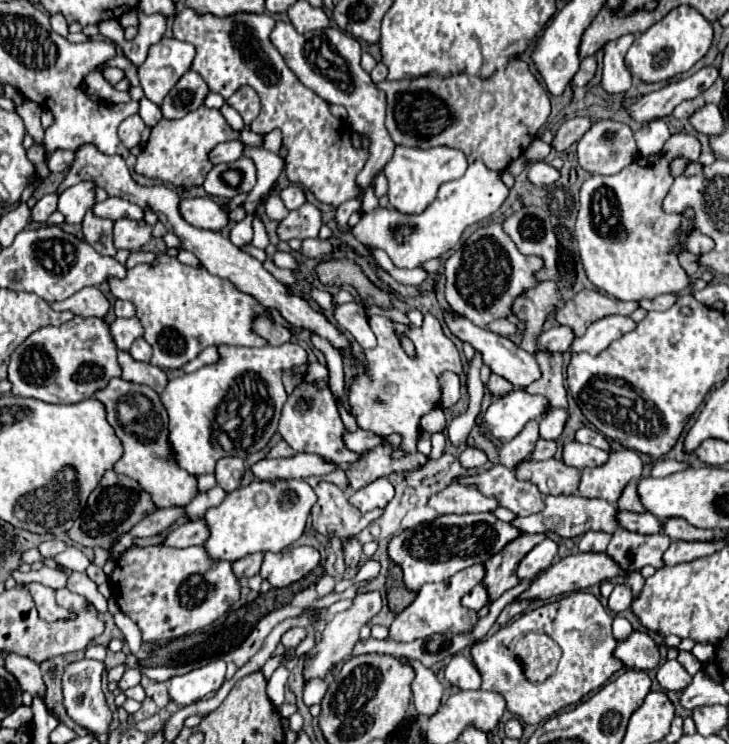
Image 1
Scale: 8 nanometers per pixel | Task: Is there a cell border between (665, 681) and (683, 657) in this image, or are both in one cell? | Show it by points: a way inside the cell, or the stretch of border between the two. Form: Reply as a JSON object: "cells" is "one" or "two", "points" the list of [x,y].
{"cells":"two","points":[[677,659],[678,662],[682,664],[682,666],[686,669],[686,672],[688,672],[688,674],[690,674],[690,676],[693,677]]}

